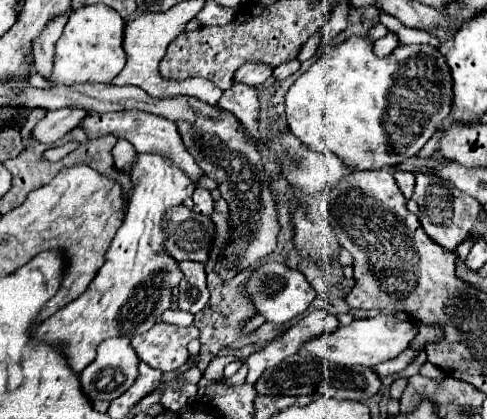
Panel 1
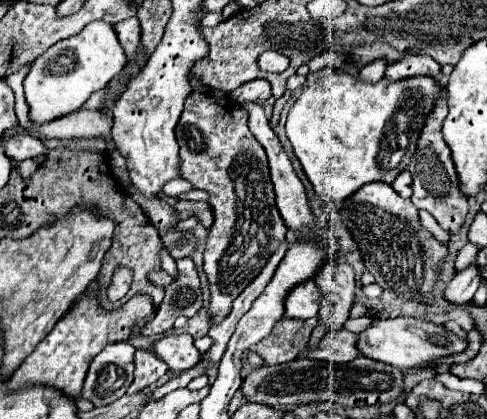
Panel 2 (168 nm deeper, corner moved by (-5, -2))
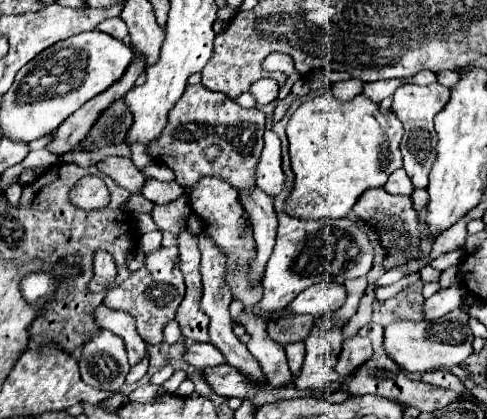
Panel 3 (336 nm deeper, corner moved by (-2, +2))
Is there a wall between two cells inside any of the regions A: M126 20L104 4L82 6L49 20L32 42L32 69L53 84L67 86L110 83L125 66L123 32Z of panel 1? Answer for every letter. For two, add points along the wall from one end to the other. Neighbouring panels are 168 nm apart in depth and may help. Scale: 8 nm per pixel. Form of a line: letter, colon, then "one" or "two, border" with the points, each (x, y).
A: two, border (68, 13), (67, 20), (54, 45), (52, 68), (48, 77)

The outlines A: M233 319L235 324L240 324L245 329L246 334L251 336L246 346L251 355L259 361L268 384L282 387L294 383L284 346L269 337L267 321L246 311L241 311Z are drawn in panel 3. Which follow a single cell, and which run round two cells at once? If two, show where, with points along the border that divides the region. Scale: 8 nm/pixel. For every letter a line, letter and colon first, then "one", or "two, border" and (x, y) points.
A: one

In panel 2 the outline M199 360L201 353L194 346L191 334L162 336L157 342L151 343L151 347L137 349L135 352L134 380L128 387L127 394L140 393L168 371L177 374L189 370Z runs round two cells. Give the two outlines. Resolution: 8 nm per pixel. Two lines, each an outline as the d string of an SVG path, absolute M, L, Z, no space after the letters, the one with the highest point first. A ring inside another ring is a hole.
M187 333L162 336L157 342L151 343L148 349L174 374L189 370L201 360L201 353L194 346L193 336Z
M137 349L135 352L134 380L128 387L127 394L140 393L146 387L156 383L168 371L166 364L152 354L150 349Z

